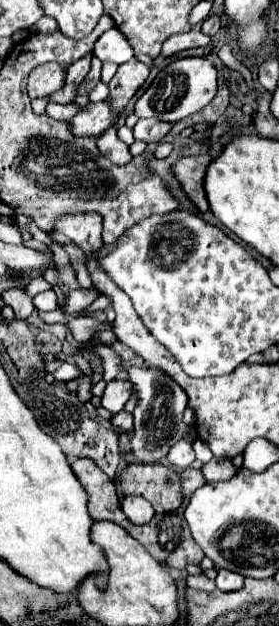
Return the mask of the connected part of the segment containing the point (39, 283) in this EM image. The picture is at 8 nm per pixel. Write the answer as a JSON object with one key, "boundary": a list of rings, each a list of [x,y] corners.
{"boundary":[[[32,278],[28,284],[26,284],[26,294],[30,294],[30,298],[34,298],[38,292],[42,290],[48,290],[52,288],[44,278]]]}

